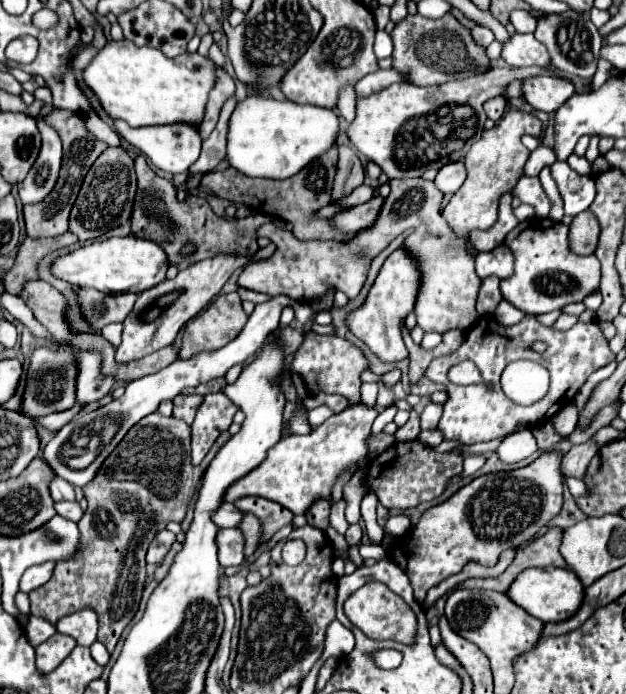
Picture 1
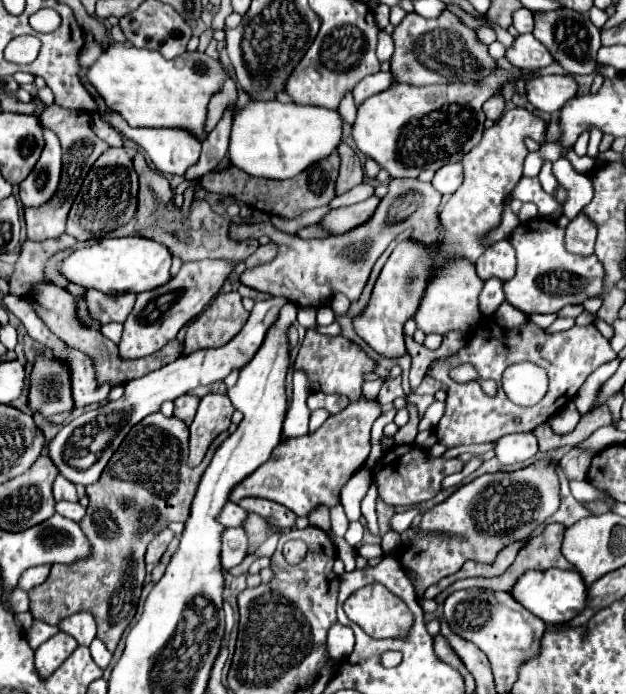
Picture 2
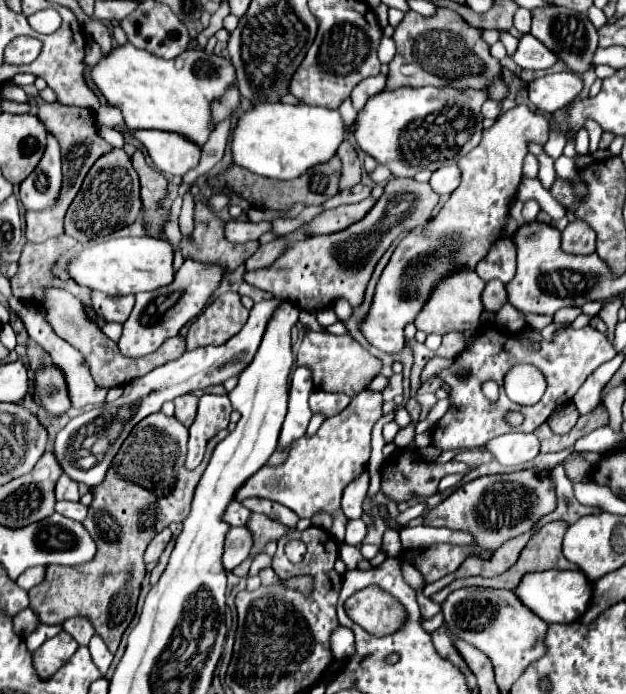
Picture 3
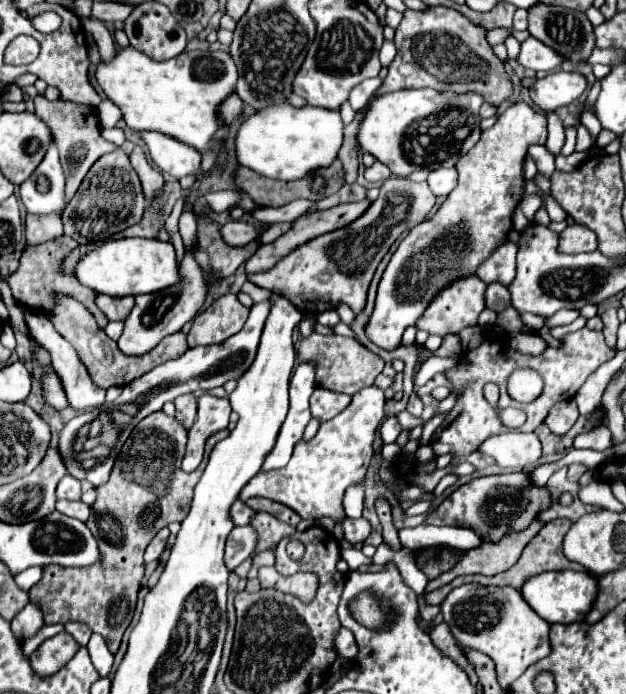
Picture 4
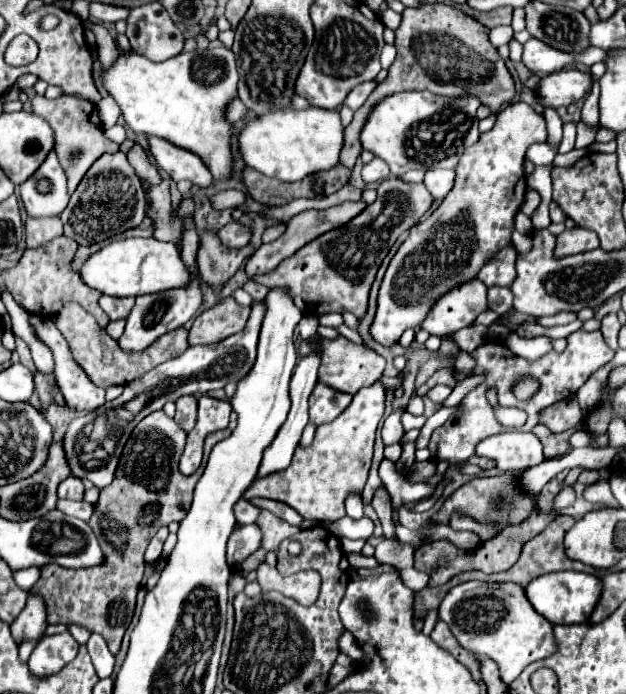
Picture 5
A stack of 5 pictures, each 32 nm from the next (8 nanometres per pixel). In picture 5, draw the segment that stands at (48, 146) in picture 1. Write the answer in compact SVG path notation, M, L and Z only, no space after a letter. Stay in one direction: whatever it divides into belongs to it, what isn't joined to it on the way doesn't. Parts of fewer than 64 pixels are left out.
M48 154L44 164L20 186L20 198L28 216L48 218L60 216L68 204L68 188L56 154Z

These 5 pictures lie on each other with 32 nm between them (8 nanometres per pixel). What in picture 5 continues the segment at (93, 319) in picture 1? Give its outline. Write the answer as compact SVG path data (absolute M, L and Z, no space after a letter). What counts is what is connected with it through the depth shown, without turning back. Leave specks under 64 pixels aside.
M102 296L100 298L102 310L110 316L110 320L126 318L134 306L134 298L114 298L114 296Z

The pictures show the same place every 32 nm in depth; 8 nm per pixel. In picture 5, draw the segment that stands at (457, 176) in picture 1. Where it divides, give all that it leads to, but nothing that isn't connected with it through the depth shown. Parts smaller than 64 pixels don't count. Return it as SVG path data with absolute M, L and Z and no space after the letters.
M428 170L424 176L424 186L428 188L428 192L436 198L436 202L440 202L454 186L454 170Z

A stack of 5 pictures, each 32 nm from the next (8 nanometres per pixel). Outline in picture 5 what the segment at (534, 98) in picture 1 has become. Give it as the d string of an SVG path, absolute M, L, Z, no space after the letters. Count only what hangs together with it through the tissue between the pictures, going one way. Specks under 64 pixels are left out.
M560 70L540 80L536 88L536 96L542 106L552 106L552 108L570 106L582 100L584 94L590 92L592 82L594 78L590 72Z

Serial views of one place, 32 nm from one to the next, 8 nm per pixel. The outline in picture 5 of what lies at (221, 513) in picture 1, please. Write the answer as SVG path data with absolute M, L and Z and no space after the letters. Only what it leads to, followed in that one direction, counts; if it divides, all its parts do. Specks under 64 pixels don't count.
M240 500L238 504L236 504L236 508L234 508L234 512L236 512L236 520L240 522L240 524L254 524L256 520L258 520L258 516L260 516L260 508L256 508L250 500Z

